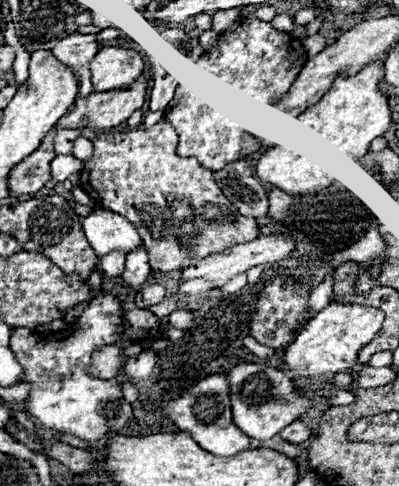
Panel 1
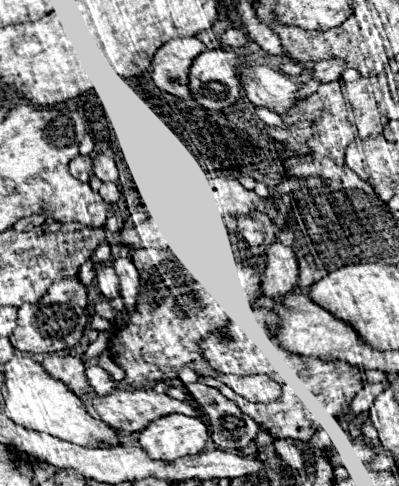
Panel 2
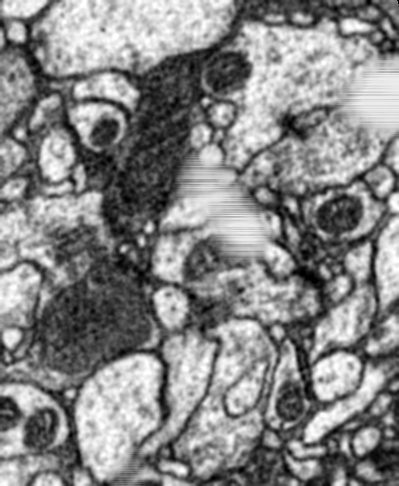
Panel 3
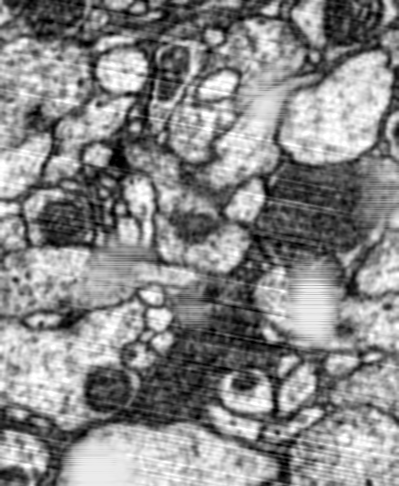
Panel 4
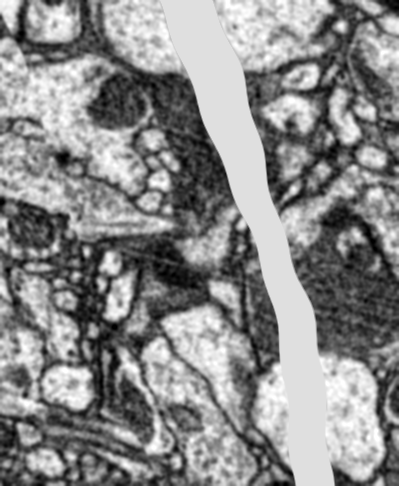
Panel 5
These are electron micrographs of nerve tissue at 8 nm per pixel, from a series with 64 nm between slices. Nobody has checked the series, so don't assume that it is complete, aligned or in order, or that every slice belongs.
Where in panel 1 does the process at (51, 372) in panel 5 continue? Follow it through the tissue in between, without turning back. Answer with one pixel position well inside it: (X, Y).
(115, 69)

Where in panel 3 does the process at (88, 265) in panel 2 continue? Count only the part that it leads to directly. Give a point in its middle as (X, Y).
(290, 202)

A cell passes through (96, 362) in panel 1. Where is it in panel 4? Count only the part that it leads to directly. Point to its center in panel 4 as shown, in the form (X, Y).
(138, 356)

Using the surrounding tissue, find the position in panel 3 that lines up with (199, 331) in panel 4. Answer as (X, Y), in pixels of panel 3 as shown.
(167, 161)

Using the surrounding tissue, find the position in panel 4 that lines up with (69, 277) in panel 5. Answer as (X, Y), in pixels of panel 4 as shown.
(103, 180)

